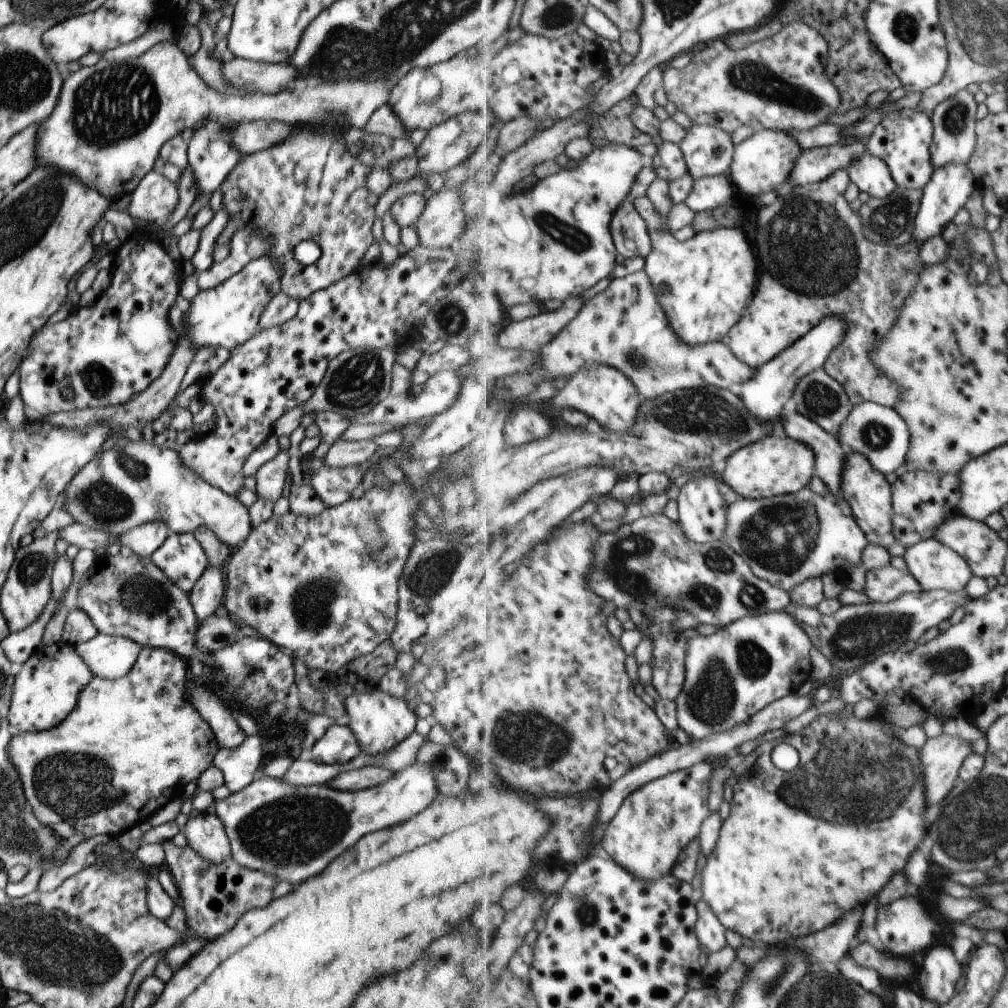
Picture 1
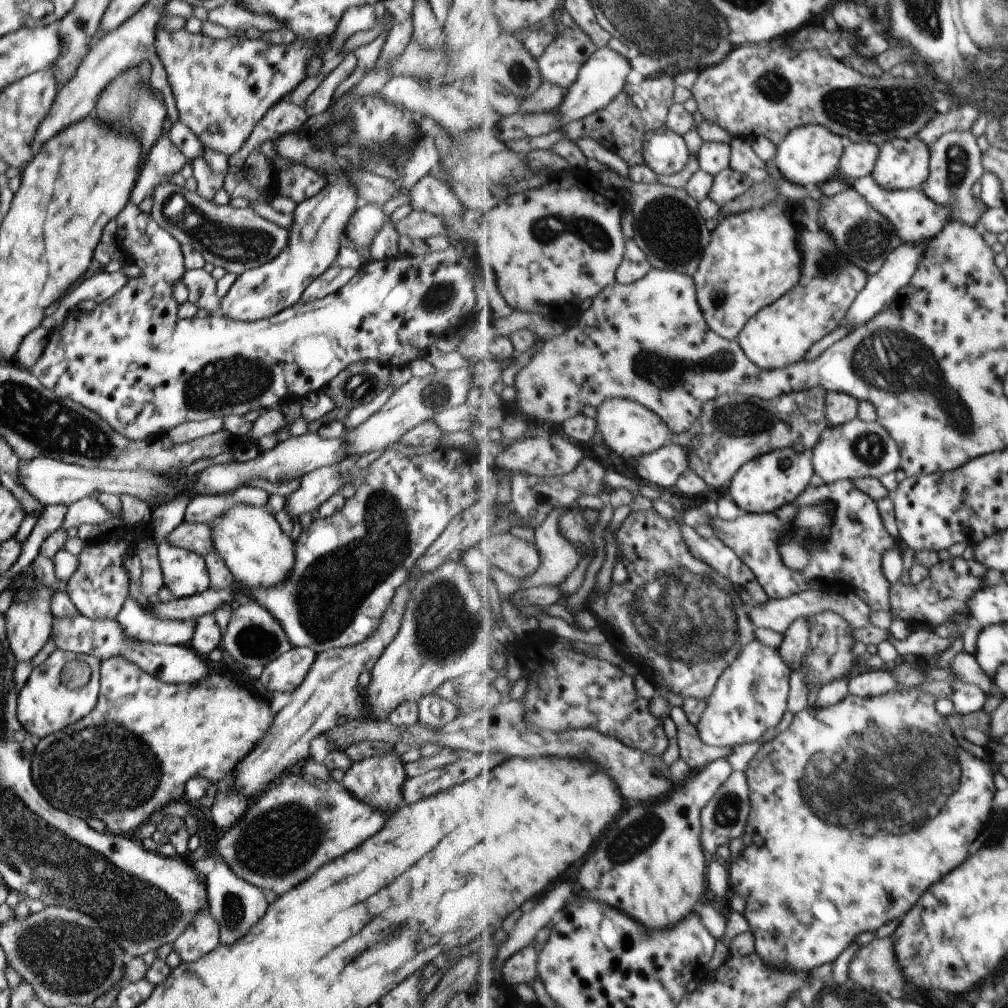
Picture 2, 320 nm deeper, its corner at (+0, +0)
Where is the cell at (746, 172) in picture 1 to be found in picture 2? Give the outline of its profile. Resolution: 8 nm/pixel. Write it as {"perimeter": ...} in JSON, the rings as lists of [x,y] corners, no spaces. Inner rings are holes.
{"perimeter":[[[807,125],[790,131],[787,138],[777,144],[775,160],[777,167],[794,185],[825,184],[839,177],[841,159],[847,140],[823,125]]]}

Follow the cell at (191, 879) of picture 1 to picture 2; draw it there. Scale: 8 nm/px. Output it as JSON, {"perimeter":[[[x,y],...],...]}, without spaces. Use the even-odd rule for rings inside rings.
{"perimeter":[[[205,906],[191,924],[172,942],[172,950],[184,963],[192,963],[219,945],[216,922]]]}

